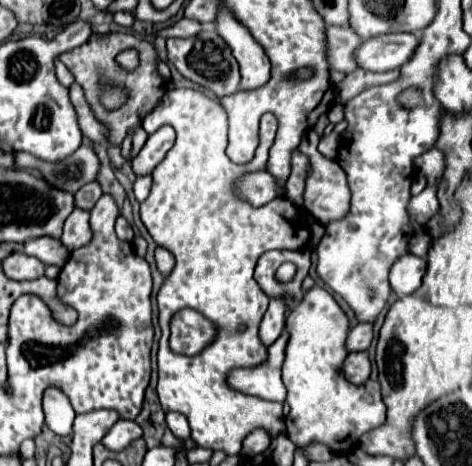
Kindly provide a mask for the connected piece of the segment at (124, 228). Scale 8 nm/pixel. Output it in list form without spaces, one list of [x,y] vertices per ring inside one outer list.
[[[117,217],[117,223],[115,223],[115,231],[117,231],[117,237],[123,239],[123,241],[133,241],[133,229],[131,225],[125,221],[125,217]]]

